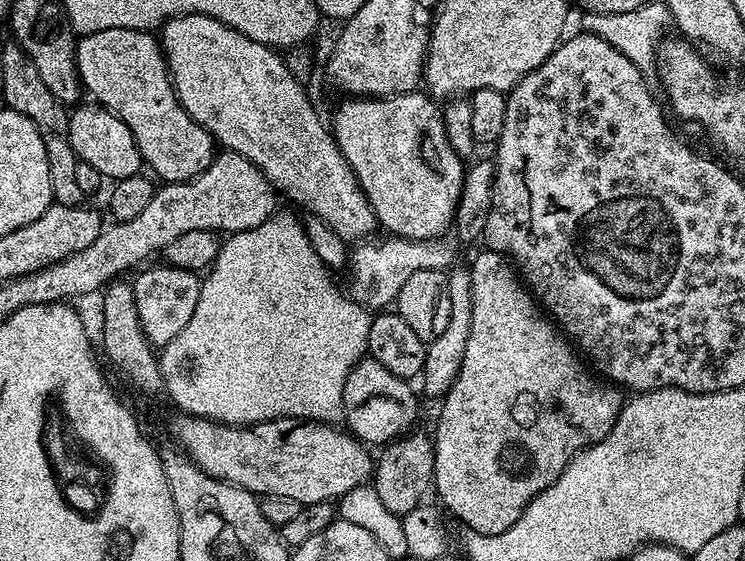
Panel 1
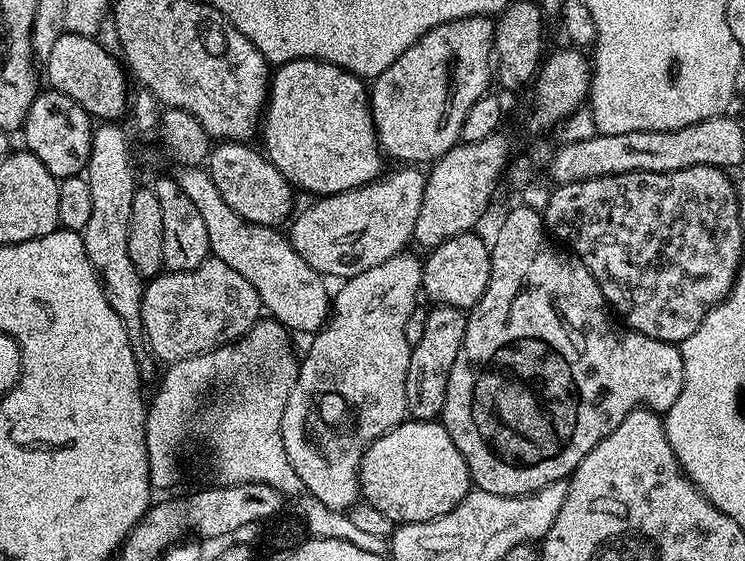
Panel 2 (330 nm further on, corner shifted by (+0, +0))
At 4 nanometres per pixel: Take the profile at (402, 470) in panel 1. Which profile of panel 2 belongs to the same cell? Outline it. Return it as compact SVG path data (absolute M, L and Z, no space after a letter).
M437 304L429 307L427 313L426 330L422 330L421 340L412 345L410 370L406 370L406 406L413 420L436 420L443 413L450 370L454 358L458 358L462 338L466 338L465 309Z

